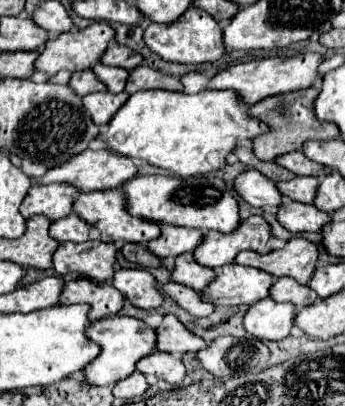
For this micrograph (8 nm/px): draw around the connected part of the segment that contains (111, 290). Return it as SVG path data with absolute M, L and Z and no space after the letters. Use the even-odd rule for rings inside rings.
M86 278L70 280L64 284L60 294L62 306L70 304L88 304L88 320L96 322L120 312L124 304L124 296L110 282L88 282Z

